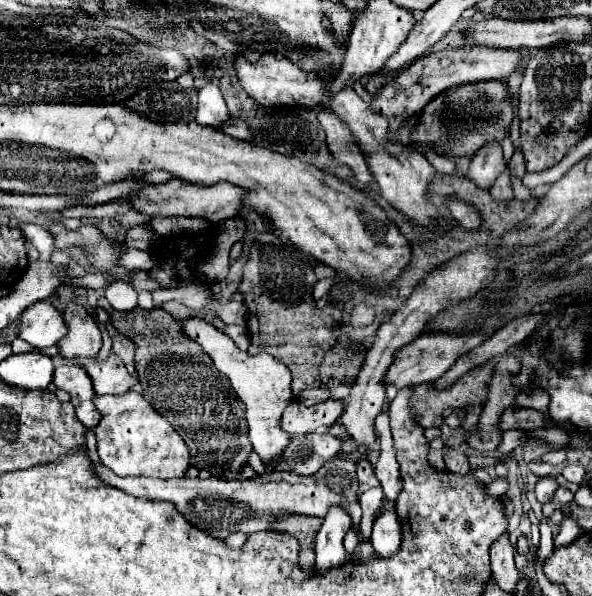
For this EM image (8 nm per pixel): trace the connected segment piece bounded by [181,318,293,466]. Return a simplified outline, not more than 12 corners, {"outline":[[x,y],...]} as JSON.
{"outline":[[183,318],[247,406],[249,440],[265,466],[283,456],[281,414],[291,372],[247,354],[213,324]]}

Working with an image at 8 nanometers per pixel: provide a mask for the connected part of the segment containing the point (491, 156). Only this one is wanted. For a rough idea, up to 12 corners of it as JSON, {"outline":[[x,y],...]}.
{"outline":[[485,146],[471,160],[467,176],[491,190],[507,168],[499,146]]}

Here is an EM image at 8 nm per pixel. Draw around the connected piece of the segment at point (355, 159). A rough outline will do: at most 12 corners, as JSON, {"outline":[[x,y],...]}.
{"outline":[[325,104],[317,120],[327,132],[333,158],[351,166],[371,188],[373,176],[349,128]]}

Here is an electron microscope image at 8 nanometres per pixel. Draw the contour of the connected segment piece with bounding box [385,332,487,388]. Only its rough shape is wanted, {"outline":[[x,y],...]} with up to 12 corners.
{"outline":[[425,334],[395,354],[385,382],[397,388],[441,378],[487,338]]}

